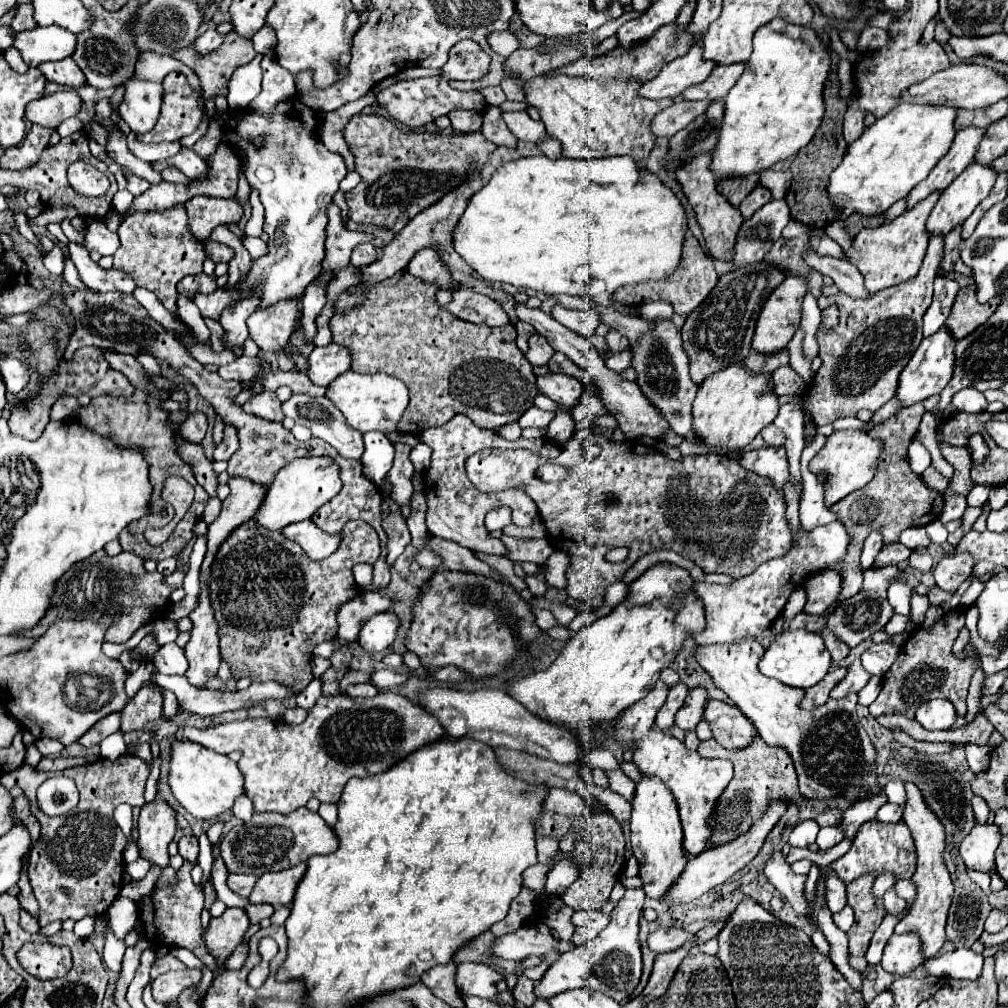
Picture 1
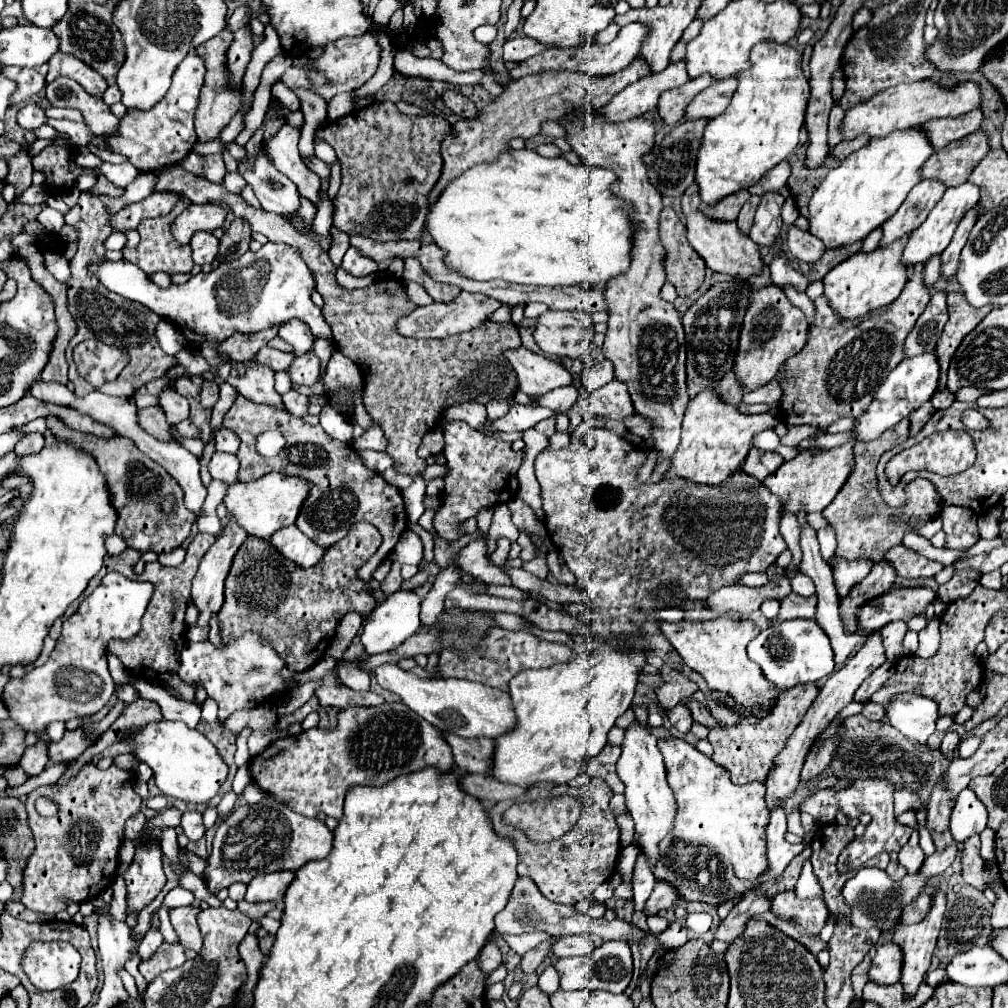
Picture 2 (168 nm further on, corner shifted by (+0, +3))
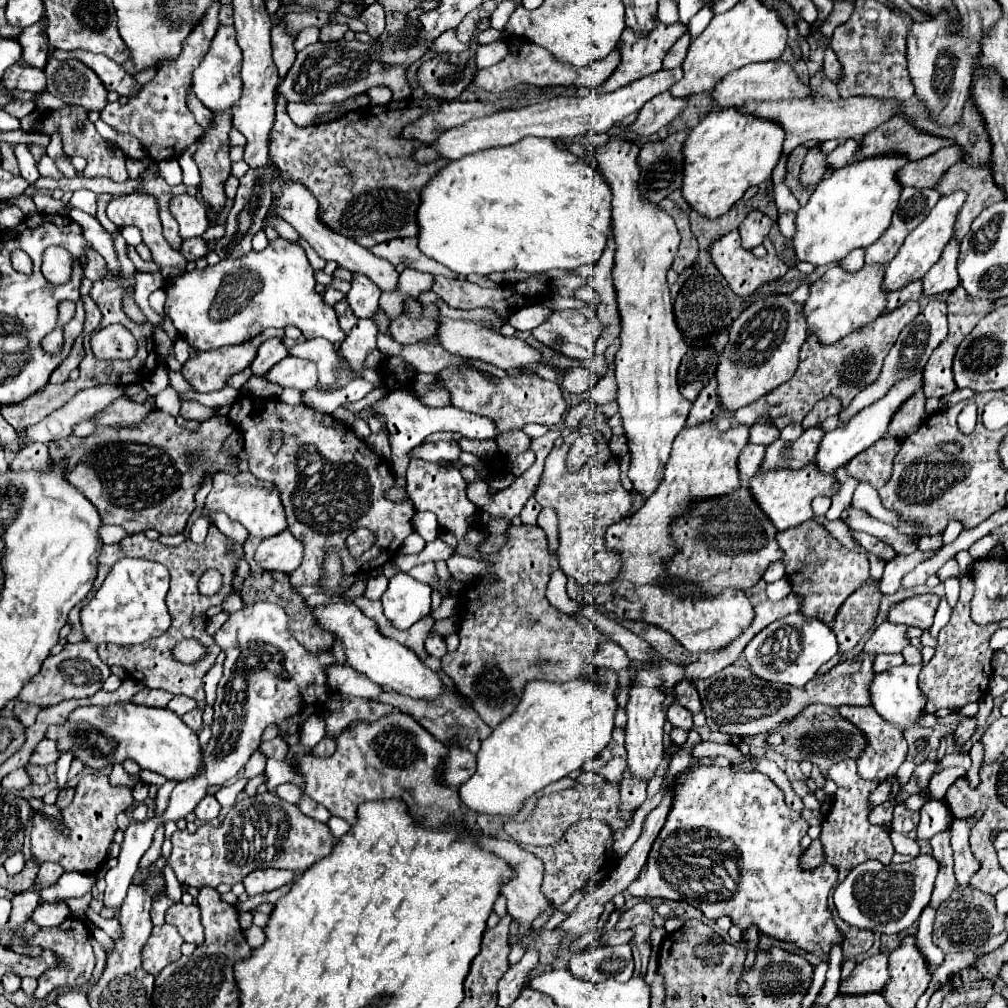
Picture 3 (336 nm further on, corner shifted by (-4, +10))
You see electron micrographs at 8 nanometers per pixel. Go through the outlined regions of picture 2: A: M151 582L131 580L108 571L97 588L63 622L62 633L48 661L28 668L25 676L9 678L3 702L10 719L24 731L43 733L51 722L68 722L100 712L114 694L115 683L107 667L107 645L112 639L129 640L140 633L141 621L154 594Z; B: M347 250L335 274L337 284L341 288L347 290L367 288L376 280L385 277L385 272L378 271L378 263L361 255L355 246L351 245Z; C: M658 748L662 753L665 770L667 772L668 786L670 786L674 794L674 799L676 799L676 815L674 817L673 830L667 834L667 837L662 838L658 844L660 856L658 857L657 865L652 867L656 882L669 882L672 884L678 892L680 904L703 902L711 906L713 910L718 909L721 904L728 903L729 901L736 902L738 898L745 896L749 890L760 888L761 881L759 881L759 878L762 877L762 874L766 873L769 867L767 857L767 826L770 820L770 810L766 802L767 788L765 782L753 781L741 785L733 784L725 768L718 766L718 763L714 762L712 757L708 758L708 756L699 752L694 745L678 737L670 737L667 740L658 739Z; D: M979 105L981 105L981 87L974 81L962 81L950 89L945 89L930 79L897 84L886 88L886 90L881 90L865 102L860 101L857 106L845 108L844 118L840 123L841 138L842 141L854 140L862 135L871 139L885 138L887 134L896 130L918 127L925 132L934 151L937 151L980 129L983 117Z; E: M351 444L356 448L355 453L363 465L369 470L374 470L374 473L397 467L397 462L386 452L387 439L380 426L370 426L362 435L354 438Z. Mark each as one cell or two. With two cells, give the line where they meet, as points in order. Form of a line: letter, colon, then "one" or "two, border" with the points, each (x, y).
A: one
B: two, border (341, 267), (356, 277), (378, 271)
C: one
D: two, border (978, 109), (972, 109), (969, 112), (954, 116), (935, 117), (917, 126)
E: two, border (356, 449), (370, 448), (385, 451)

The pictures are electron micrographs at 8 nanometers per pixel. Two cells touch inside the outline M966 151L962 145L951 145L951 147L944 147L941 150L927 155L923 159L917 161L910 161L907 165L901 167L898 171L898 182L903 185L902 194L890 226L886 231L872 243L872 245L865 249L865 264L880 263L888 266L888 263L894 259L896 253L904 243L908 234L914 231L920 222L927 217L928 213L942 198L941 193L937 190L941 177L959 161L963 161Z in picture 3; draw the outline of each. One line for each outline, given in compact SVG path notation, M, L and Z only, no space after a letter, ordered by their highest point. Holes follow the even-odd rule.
M951 145L927 155L923 159L910 161L898 171L898 182L903 187L937 188L941 177L959 161L966 151L962 145Z
M903 187L890 226L865 249L865 264L888 266L907 235L920 225L941 198L937 188Z

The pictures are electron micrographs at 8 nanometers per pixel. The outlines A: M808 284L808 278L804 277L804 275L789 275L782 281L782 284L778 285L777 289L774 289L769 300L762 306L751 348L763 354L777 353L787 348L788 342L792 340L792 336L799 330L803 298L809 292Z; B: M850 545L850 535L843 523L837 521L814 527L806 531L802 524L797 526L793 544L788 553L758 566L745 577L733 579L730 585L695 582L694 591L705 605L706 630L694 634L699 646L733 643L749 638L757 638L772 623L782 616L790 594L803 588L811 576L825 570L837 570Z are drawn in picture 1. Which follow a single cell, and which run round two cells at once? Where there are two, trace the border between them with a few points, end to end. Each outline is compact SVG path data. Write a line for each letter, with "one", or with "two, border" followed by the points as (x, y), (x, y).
A: one
B: one

